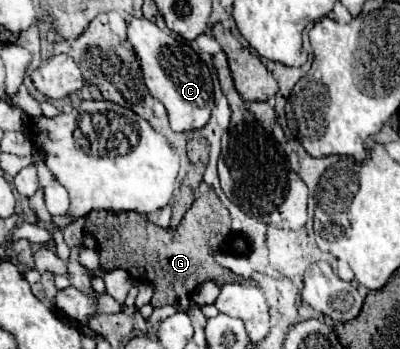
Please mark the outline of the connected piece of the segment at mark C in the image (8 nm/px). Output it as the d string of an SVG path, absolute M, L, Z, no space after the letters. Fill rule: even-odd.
M135 16L127 22L127 40L135 50L147 90L167 110L171 130L187 132L203 128L213 108L213 80L207 64L189 46L189 42L177 38L171 32L161 30L155 22L147 18L135 18Z

